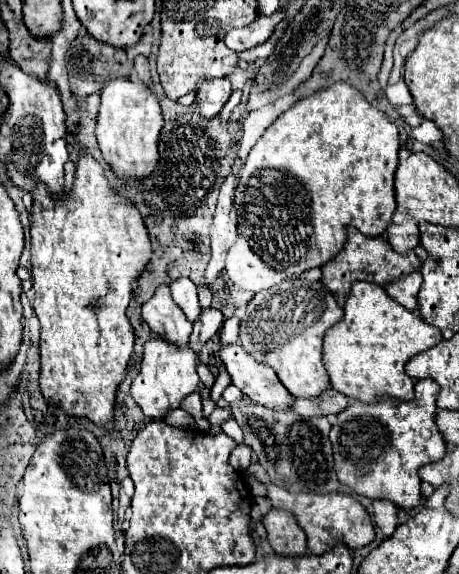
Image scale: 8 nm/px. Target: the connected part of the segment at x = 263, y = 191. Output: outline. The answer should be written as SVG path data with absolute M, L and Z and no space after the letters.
M336 83L324 91L316 91L310 97L300 99L298 103L294 103L288 111L284 111L266 131L264 135L256 141L256 145L252 147L244 167L242 167L242 175L240 175L240 185L236 189L236 197L234 197L234 207L238 211L238 227L240 233L248 239L250 247L272 267L278 271L288 271L288 273L302 273L306 269L312 267L320 267L326 261L330 261L344 245L346 241L346 225L356 227L362 235L368 237L378 237L386 231L392 213L396 209L396 201L394 201L394 171L398 167L398 151L400 151L400 133L398 127L388 119L386 113L382 113L380 109L372 107L364 95L360 95L360 91L356 91L350 83Z

